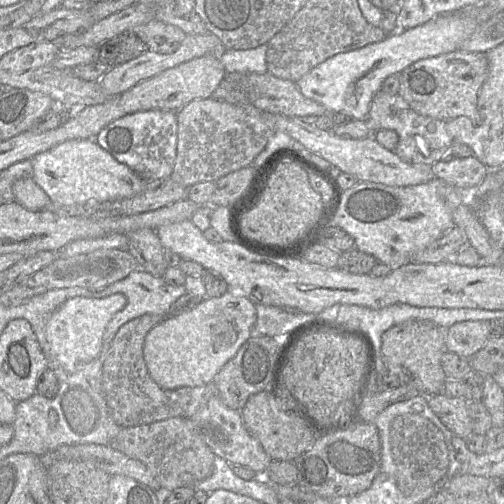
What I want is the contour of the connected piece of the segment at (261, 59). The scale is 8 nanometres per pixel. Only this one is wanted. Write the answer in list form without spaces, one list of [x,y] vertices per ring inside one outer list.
[[[267,43],[256,48],[246,50],[229,49],[223,46],[222,49],[217,53],[211,54],[218,56],[226,73],[266,72],[268,70],[266,62],[267,48]]]

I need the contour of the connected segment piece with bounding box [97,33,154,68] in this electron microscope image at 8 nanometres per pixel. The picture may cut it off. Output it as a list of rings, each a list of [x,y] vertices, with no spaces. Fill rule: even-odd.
[[[127,33],[109,39],[98,45],[99,63],[114,67],[135,58],[154,47],[149,47],[143,40],[134,34]]]

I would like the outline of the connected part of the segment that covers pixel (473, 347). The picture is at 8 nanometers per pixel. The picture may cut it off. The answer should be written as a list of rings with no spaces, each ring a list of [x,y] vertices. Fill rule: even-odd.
[[[491,320],[463,321],[446,329],[446,350],[471,358],[491,337]]]

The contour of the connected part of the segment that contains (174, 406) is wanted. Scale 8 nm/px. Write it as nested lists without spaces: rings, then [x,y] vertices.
[[[145,314],[123,324],[117,331],[103,366],[102,388],[108,410],[120,427],[149,424],[173,417],[192,417],[216,394],[214,383],[175,390],[161,388],[151,378],[144,360],[148,332],[171,316]]]

